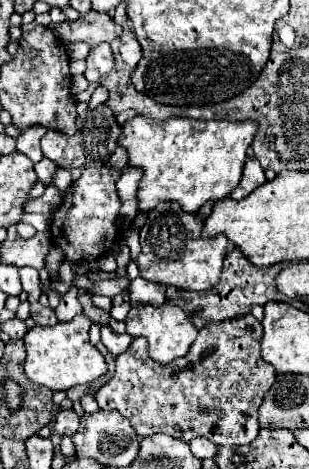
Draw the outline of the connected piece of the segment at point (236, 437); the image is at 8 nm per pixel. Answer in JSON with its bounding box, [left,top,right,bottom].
[95,315,275,447]

